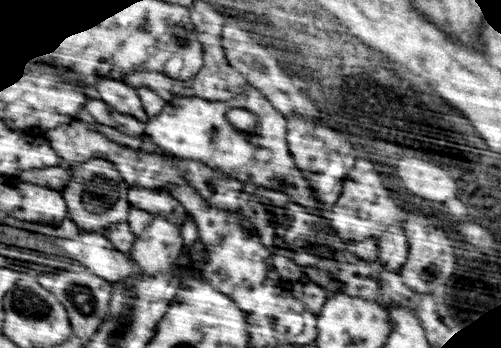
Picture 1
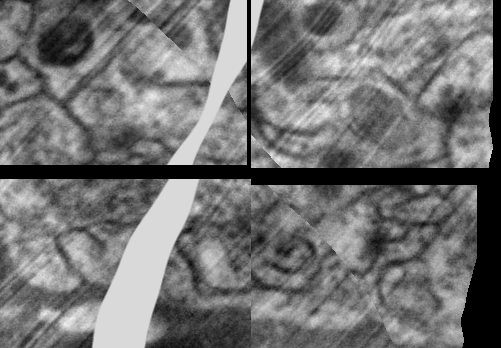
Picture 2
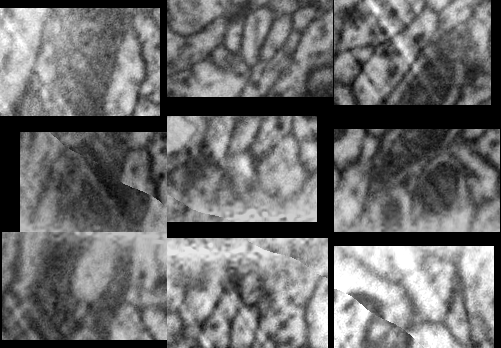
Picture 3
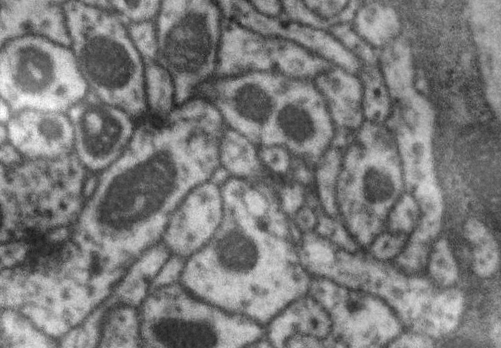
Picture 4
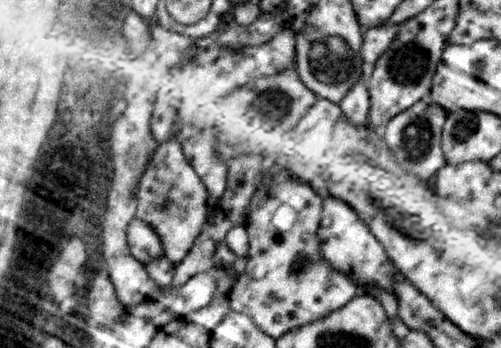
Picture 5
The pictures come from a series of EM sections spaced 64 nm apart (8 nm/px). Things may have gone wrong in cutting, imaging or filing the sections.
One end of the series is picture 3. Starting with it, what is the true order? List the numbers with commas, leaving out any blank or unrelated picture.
3, 1, 2, 5, 4

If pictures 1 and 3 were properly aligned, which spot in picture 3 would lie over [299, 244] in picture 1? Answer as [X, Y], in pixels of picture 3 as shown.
[224, 275]

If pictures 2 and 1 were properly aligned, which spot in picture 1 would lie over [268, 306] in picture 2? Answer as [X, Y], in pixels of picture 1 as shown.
[294, 100]

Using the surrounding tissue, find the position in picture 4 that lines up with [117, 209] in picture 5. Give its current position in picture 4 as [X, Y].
[422, 188]

